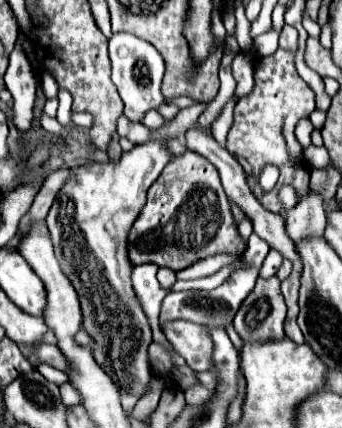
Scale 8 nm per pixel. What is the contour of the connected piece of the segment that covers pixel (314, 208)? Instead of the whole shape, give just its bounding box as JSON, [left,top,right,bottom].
[286,190,326,242]

